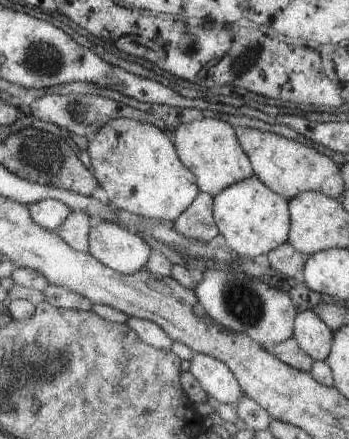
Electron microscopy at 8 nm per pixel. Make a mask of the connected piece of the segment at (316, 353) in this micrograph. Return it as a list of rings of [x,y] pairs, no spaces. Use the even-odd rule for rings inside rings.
[[[309,309],[299,311],[296,315],[292,338],[298,343],[301,350],[309,356],[309,359],[313,361],[325,361],[331,349],[333,332]]]

